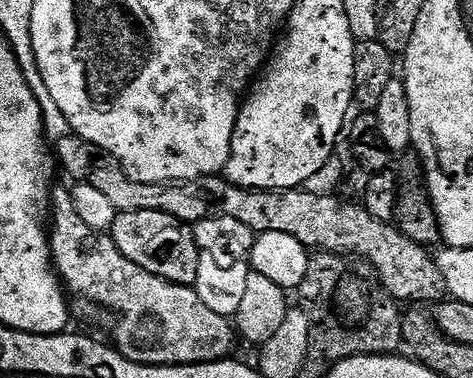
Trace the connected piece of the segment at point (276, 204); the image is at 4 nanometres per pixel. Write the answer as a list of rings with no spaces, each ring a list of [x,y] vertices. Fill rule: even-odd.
[[[67,136],[60,141],[60,161],[68,168],[69,175],[73,177],[71,180],[96,187],[102,195],[106,195],[106,199],[110,199],[117,214],[133,213],[134,211],[162,211],[166,215],[175,217],[181,223],[188,221],[192,223],[197,219],[218,217],[224,214],[236,216],[238,221],[244,222],[257,234],[273,231],[277,225],[280,231],[299,238],[301,244],[312,251],[333,252],[343,249],[346,244],[342,241],[330,241],[331,231],[338,230],[344,223],[342,213],[338,210],[338,203],[334,199],[335,196],[315,195],[311,191],[300,189],[274,192],[257,190],[255,195],[249,196],[252,197],[248,201],[249,209],[244,201],[238,202],[234,209],[230,208],[229,199],[230,193],[234,191],[233,186],[219,176],[202,177],[198,181],[185,181],[180,184],[169,183],[165,186],[143,185],[140,181],[132,180],[123,169],[115,164],[99,165],[91,157],[93,154],[75,136]],[[299,225],[308,225],[308,233],[304,233],[304,229],[299,229]]]

